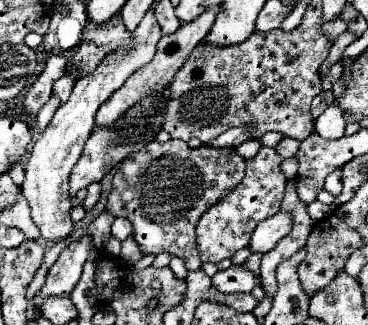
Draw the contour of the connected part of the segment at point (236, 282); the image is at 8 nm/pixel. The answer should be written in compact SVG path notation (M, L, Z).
M243 265L229 267L227 271L217 271L213 275L213 287L221 293L249 293L255 285L260 285L260 283L261 279L245 271Z

